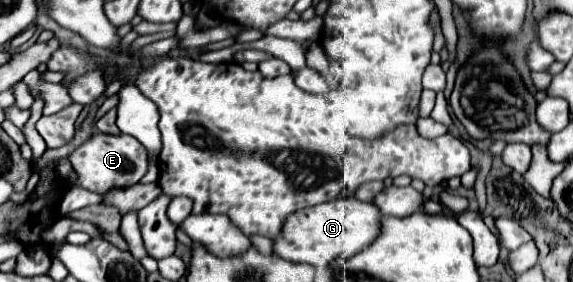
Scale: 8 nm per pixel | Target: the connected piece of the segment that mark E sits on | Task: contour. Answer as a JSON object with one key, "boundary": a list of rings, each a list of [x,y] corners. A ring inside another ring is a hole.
{"boundary":[[[94,132],[80,148],[70,154],[70,164],[78,174],[78,186],[90,192],[108,192],[110,188],[126,188],[136,184],[148,170],[146,148],[130,134],[104,134]]]}

